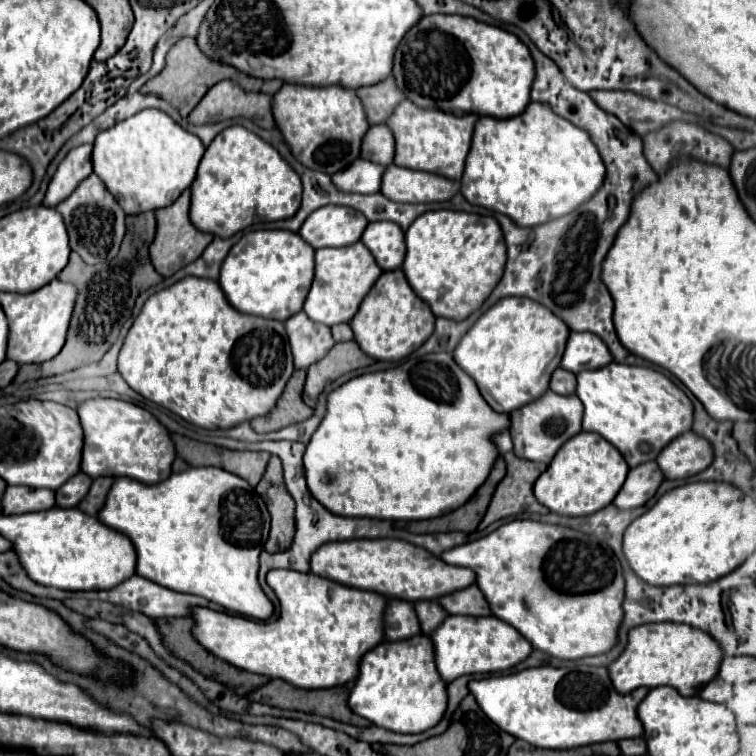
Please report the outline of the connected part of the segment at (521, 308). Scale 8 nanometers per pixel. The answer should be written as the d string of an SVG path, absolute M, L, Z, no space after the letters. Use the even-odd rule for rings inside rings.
M505 297L497 301L491 309L487 309L477 319L477 323L467 331L467 335L463 335L453 357L477 381L481 395L497 413L511 413L535 401L539 395L543 395L549 389L551 373L561 363L569 333L571 333L569 327L541 303L527 297Z

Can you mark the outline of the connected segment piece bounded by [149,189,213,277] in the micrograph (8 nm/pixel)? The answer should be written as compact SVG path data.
M189 189L183 191L183 195L179 195L179 199L165 207L165 209L157 209L155 211L155 219L157 219L157 233L155 233L155 239L151 243L151 263L153 267L157 269L159 275L163 277L171 277L173 273L177 273L181 267L193 263L203 251L205 247L213 241L213 235L207 235L207 233L201 233L199 229L193 227L193 223L189 221L189 199L191 199L191 193Z

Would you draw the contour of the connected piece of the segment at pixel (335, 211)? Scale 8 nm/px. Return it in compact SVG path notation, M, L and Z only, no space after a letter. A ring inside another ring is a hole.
M325 205L307 217L299 229L299 235L313 249L345 247L361 239L367 223L369 221L351 207Z

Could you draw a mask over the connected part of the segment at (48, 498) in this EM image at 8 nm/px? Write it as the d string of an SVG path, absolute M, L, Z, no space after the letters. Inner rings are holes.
M7 487L3 497L3 513L31 513L55 507L55 491L31 487Z

